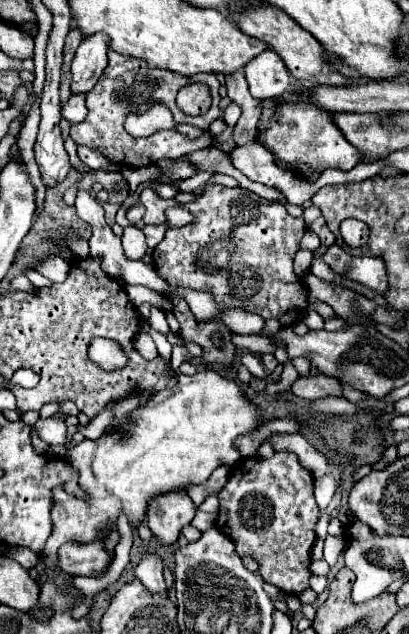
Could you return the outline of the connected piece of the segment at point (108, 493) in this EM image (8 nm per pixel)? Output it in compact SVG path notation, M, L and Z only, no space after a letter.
M206 369L206 371L194 373L194 375L190 375L190 377L188 377L188 375L178 375L178 385L176 385L174 389L164 389L164 391L154 393L154 395L150 397L148 405L144 405L142 409L138 409L138 411L134 411L134 413L132 413L132 423L128 425L126 437L108 435L108 437L102 437L102 441L86 441L86 439L84 439L82 443L78 443L78 445L74 445L72 449L68 449L66 459L70 461L70 457L72 457L72 463L70 463L70 465L72 465L72 467L80 473L78 483L80 483L80 487L82 487L82 489L86 489L86 491L88 491L90 501L82 501L82 499L78 499L78 497L66 495L66 491L64 491L62 487L54 489L54 507L52 507L52 523L54 523L54 531L52 531L50 539L48 539L46 549L44 549L44 555L42 555L42 561L44 561L44 565L46 565L46 571L48 571L50 575L62 575L62 577L66 579L66 575L64 575L64 573L56 567L56 551L58 551L58 547L60 547L62 543L68 543L68 541L78 541L78 543L92 541L92 539L94 539L94 535L96 535L98 531L106 531L104 545L106 545L106 549L108 549L108 551L114 551L114 547L116 547L116 543L118 543L118 539L120 539L120 533L118 533L118 529L116 529L116 519L118 519L118 515L120 515L122 511L128 515L128 519L130 519L132 523L142 521L142 519L146 517L146 505L148 505L148 501L150 501L154 495L160 495L160 493L166 493L166 491L176 491L176 489L186 489L190 483L198 485L198 483L206 481L206 479L210 477L210 473L212 473L216 467L220 467L220 465L224 465L224 463L226 463L226 465L234 465L236 461L240 461L240 453L234 449L234 439L236 439L238 435L242 435L242 433L254 431L258 425L260 425L258 411L256 411L256 409L252 407L252 403L244 397L242 389L240 389L240 387L238 387L232 379L222 377L222 375L218 375L216 371L212 371L212 369Z

